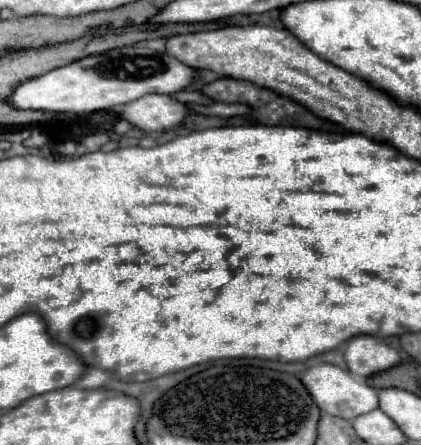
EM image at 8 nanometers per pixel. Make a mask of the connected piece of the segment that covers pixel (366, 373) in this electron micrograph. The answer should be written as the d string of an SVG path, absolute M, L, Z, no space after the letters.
M359 335L353 337L347 343L345 349L345 361L349 371L355 377L369 379L377 373L383 373L391 367L397 367L401 363L399 353L389 347L387 343L379 343L381 339L369 337L369 335Z

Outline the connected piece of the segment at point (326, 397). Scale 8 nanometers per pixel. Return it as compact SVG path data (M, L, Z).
M315 365L303 375L303 383L307 391L311 393L313 401L323 413L331 413L333 417L343 417L347 421L353 421L355 417L369 413L371 409L379 407L379 397L373 387L367 383L359 383L349 371L343 371L337 365Z

